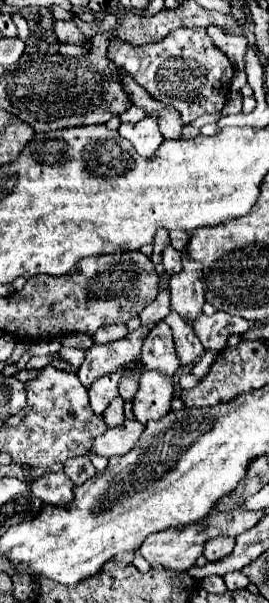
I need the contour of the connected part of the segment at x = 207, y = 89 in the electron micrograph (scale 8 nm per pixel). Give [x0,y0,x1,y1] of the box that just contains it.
[107,29,235,125]

